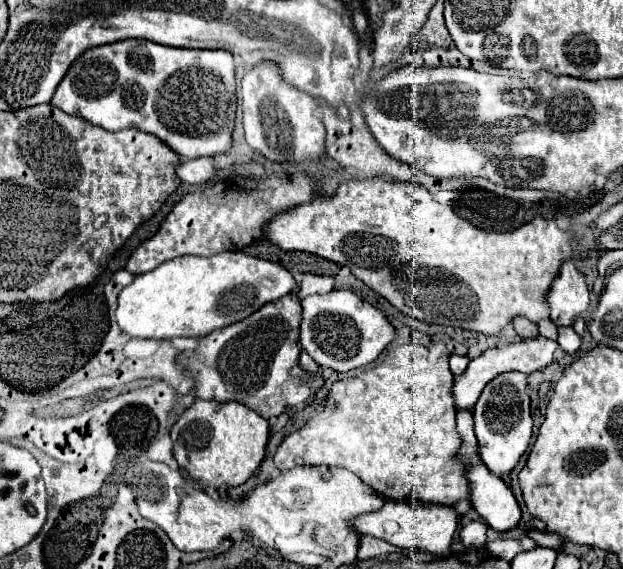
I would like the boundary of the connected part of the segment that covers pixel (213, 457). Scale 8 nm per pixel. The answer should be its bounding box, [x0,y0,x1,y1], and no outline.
[171,400,269,488]

